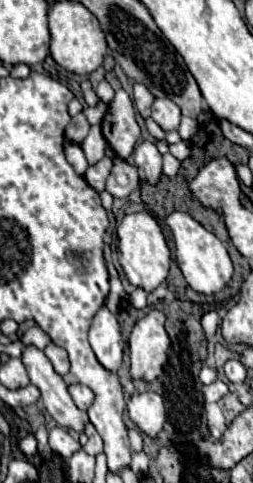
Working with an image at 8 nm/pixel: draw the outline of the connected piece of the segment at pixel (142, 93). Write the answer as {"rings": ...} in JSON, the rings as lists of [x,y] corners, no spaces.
{"rings":[[[134,84],[134,106],[136,106],[138,112],[142,114],[142,118],[148,118],[148,116],[150,116],[150,106],[152,106],[152,102],[154,102],[152,92],[150,92],[146,86]]]}

